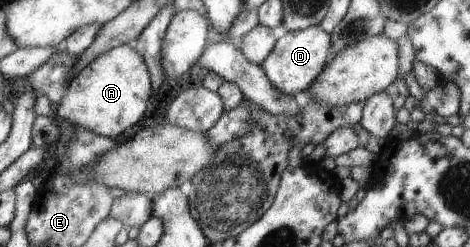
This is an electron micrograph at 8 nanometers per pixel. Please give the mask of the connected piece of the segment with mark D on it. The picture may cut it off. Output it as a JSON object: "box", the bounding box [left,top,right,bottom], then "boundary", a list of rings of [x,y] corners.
{"box":[260,24,331,97],"boundary":[[[317,24],[303,30],[284,32],[284,35],[275,41],[273,49],[260,64],[262,73],[267,77],[269,85],[293,97],[296,93],[309,89],[315,77],[329,63],[329,45],[331,45],[329,34],[321,31]]]}

